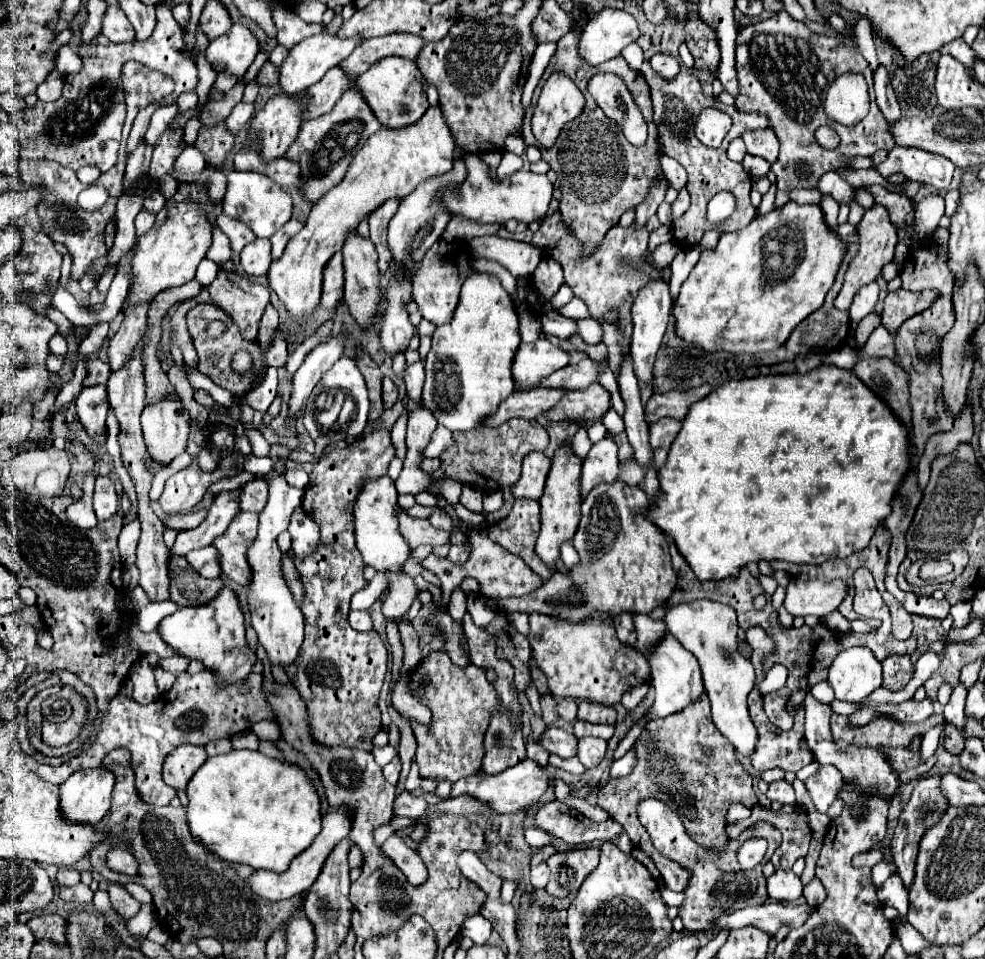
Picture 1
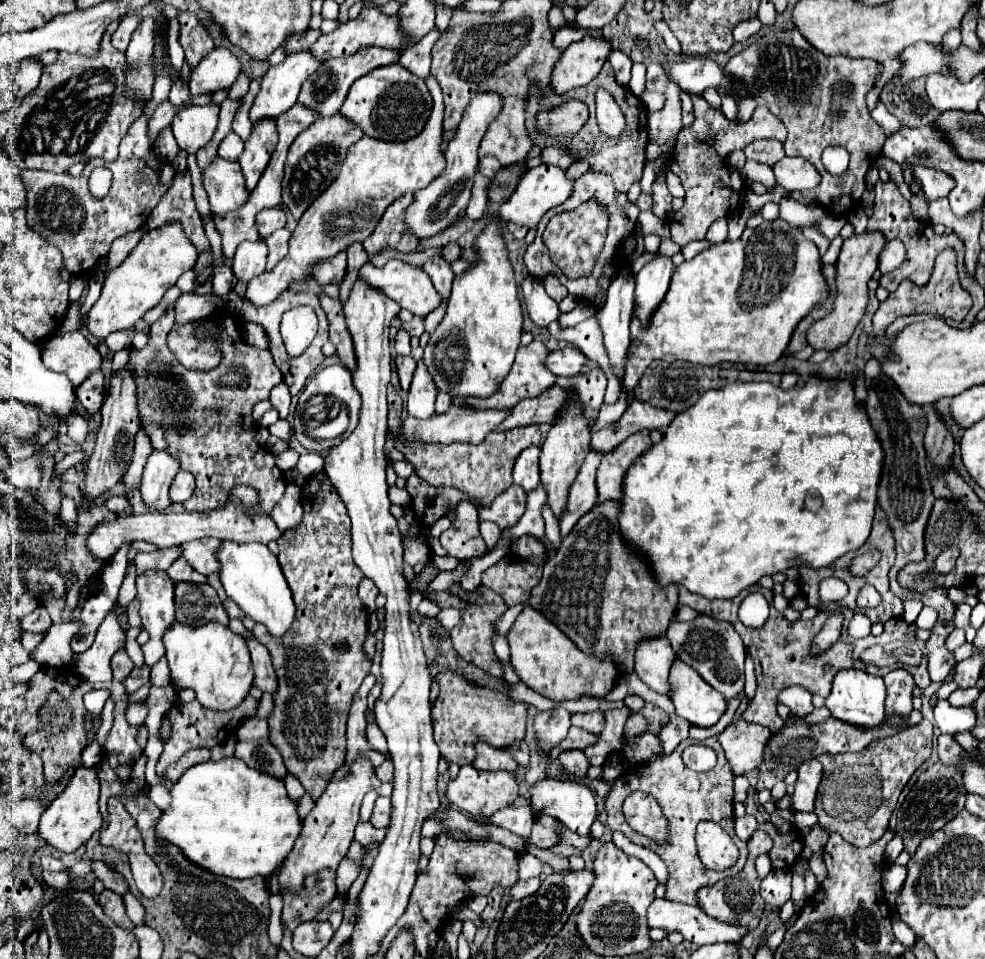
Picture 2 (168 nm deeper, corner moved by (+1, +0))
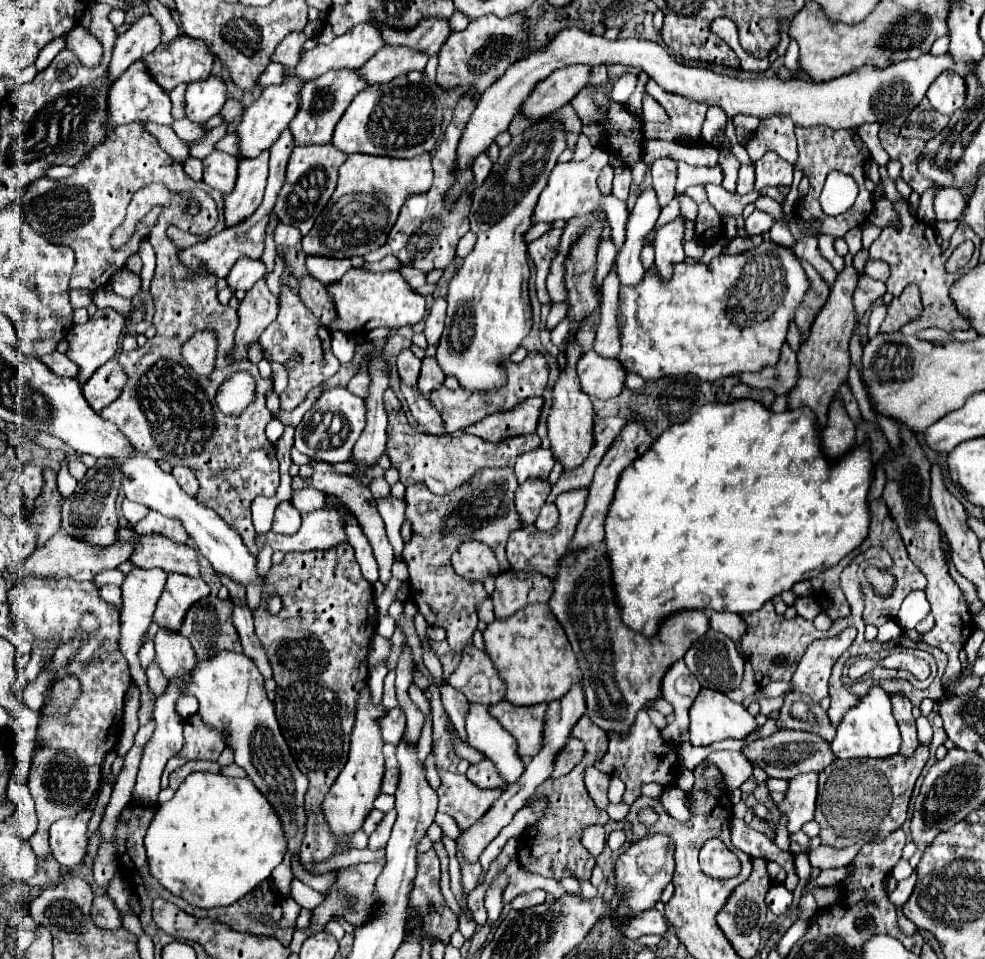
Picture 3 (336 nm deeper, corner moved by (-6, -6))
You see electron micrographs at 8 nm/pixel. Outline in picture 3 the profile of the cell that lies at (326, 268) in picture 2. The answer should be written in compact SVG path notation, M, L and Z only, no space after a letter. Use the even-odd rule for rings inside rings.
M309 255L305 261L309 273L319 279L323 285L325 283L335 283L341 279L351 269L349 259L331 259L331 257L319 257L319 255Z

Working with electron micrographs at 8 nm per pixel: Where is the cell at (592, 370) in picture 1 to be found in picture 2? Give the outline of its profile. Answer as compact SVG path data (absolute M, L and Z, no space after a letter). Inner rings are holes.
M534 339L528 347L520 347L512 371L500 385L494 397L486 401L470 401L476 409L508 409L520 403L522 399L538 397L552 385L556 385L556 375L544 367L544 357L548 349L536 347L540 339Z

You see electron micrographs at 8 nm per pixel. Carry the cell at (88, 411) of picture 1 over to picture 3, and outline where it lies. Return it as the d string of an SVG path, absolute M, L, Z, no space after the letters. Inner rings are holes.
M111 359L89 377L89 381L83 385L83 395L91 405L91 409L99 413L101 407L107 407L121 395L125 383L127 383L127 373L123 371L117 359Z

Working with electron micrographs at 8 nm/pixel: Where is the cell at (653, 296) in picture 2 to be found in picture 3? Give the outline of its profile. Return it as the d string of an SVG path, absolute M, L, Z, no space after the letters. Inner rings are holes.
M677 215L673 221L665 223L655 231L653 247L655 247L655 267L663 279L669 279L673 263L681 263L685 259L683 253L683 235L685 235L685 217Z

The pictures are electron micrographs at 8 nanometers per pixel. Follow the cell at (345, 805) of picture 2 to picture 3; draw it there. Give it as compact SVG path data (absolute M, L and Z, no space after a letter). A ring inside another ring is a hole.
M363 687L357 697L357 715L355 715L355 725L351 731L349 759L323 801L325 819L337 839L341 839L341 835L345 835L345 833L351 835L361 829L361 823L373 809L373 801L381 793L379 787L381 787L385 765L383 765L383 751L381 751L383 737L379 731L379 719L385 715L387 715L387 709L383 707L383 703L373 703L369 687Z

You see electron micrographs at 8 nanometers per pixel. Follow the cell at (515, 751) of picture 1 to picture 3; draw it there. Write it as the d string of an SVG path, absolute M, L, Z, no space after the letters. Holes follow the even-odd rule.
M483 759L477 765L471 765L467 771L467 779L481 789L497 789L497 787L505 785L505 783L501 783L501 777L497 775L497 771L495 771L493 763L489 763L489 759Z

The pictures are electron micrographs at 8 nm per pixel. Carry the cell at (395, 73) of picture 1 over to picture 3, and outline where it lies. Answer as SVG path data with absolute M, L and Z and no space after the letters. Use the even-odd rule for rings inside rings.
M403 75L395 77L391 83L381 87L367 87L353 99L349 111L339 119L333 133L333 147L351 155L381 155L381 157L399 157L413 159L421 153L431 153L443 123L443 105L437 99L435 91L427 85L411 85Z

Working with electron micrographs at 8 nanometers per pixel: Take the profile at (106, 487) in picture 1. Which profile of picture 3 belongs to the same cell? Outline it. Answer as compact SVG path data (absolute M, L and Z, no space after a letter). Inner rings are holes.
M123 499L123 505L121 505L121 509L123 509L123 517L131 523L131 525L135 525L135 523L139 523L145 515L147 515L147 507L145 505L137 505L137 503L133 503L133 501L129 501L129 499Z

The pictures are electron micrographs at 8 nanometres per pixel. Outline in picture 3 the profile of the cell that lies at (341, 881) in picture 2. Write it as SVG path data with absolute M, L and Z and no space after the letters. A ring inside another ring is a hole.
M395 807L385 813L385 819L379 823L377 831L369 837L369 849L381 849L381 847L387 845L389 835L391 835L391 827L393 827L393 823L395 823L395 817L397 817Z

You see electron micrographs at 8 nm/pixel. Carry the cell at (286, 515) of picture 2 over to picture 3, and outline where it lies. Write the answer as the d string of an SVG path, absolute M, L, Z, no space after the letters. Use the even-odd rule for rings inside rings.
M281 503L275 509L275 519L273 519L273 533L285 533L285 535L293 535L297 533L297 527L301 527L301 515L299 511L289 503Z

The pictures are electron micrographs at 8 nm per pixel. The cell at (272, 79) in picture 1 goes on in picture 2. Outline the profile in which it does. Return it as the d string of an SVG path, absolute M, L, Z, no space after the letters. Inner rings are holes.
M240 75L238 77L238 81L236 81L236 85L234 87L230 87L230 99L240 99L240 97L244 97L246 93L248 93L248 85L250 85L250 79L248 79L248 75Z

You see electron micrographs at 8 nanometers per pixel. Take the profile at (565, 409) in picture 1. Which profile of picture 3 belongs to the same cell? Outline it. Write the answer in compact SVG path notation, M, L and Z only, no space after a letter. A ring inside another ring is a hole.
M541 397L525 399L517 407L503 411L503 413L487 415L479 423L469 425L463 431L469 435L475 435L475 437L481 437L483 441L491 441L491 443L497 443L501 439L515 437L515 435L535 433L541 407L543 407Z

